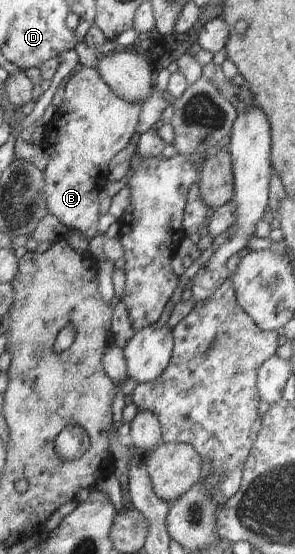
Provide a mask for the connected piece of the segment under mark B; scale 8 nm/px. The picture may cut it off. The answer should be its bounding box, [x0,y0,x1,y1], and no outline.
[42,68,143,241]

